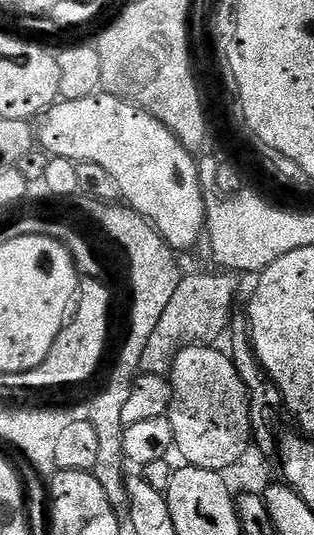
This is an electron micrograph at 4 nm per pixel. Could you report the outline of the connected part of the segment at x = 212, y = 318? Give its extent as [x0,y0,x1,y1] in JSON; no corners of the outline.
[141,270,240,376]

